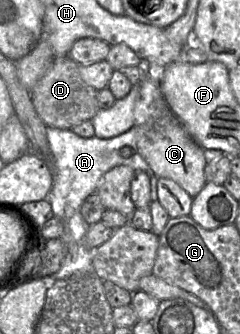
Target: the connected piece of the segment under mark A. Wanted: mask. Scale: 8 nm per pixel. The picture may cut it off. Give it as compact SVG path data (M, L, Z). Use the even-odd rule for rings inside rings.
M46 126L46 136L52 156L52 187L48 200L54 217L60 219L63 232L60 239L66 247L66 256L57 273L51 280L66 279L75 273L94 272L94 250L86 247L88 227L80 208L86 197L94 193L104 174L115 166L125 165L134 170L141 170L148 175L152 170L138 153L137 129L133 126L128 131L112 138L83 138L69 129L57 129Z

